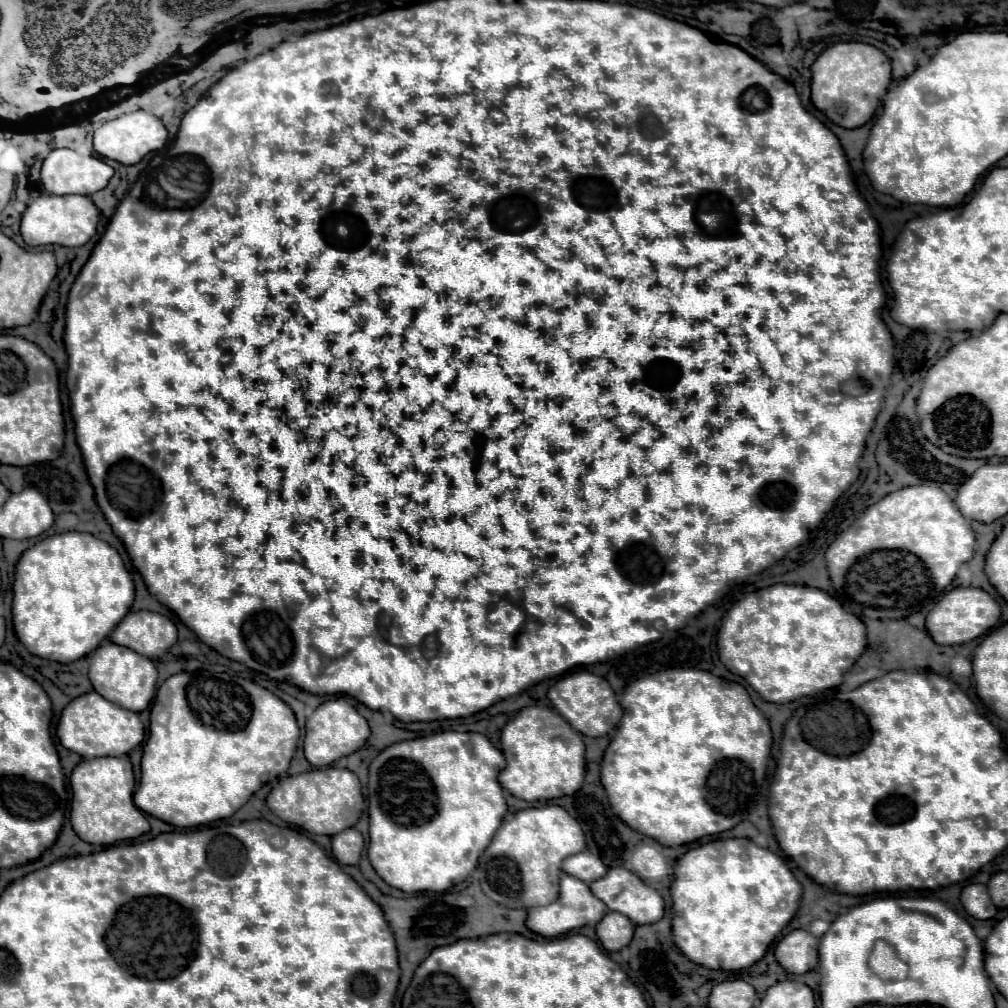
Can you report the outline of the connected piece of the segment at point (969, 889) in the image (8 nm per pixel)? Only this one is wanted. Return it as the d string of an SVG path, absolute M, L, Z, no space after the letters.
M978 883L966 885L960 893L960 901L962 901L966 913L976 919L992 919L998 911L988 895L986 885L978 885Z

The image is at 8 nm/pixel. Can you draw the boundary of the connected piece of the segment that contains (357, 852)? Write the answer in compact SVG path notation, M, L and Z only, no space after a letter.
M354 827L332 837L332 855L342 865L358 865L364 849L364 837Z

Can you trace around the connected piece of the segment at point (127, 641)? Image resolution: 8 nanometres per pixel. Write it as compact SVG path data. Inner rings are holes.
M130 611L120 625L116 625L110 639L144 657L160 659L176 643L178 631L176 625L160 613Z

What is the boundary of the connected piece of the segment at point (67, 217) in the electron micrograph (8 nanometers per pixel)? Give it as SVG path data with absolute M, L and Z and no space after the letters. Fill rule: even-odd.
M40 195L24 211L20 233L22 233L22 239L30 247L50 245L50 243L58 243L64 247L82 247L96 233L98 219L100 219L100 211L96 209L96 205L92 203L90 197L84 197L84 195L68 195L68 197Z

